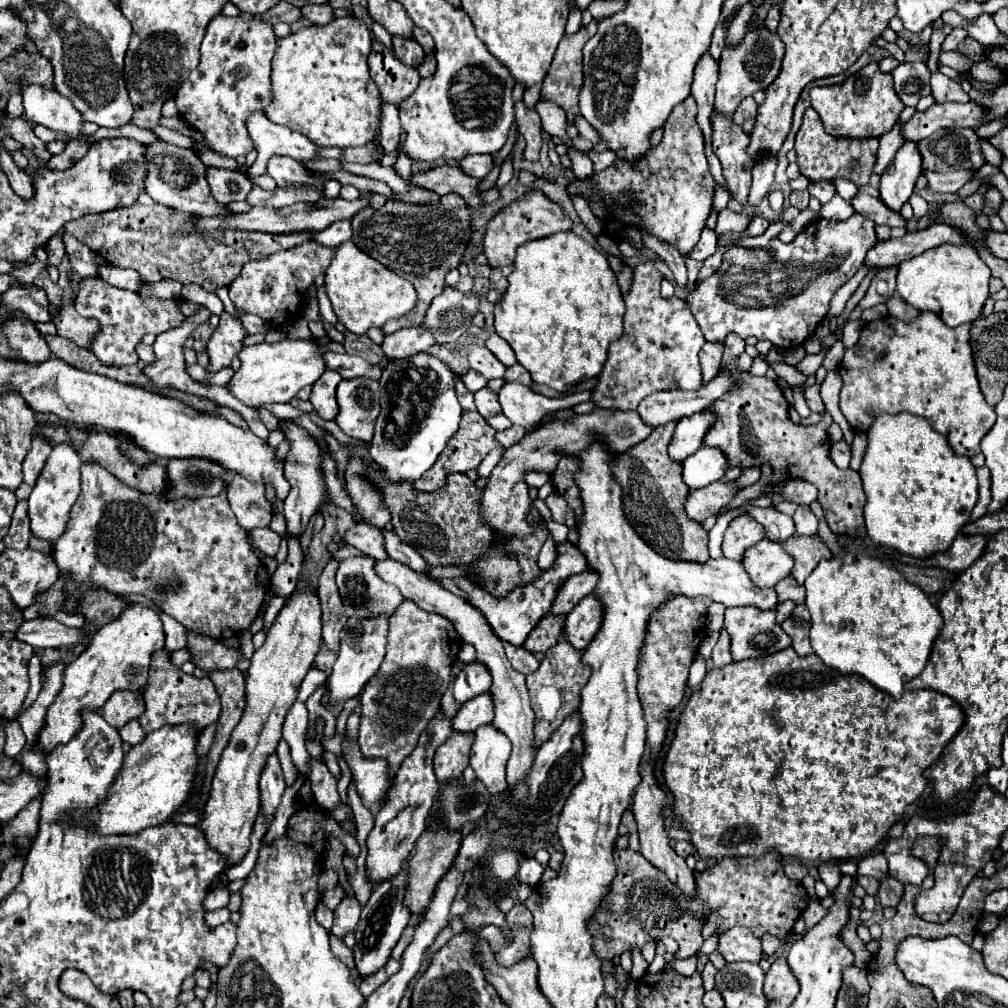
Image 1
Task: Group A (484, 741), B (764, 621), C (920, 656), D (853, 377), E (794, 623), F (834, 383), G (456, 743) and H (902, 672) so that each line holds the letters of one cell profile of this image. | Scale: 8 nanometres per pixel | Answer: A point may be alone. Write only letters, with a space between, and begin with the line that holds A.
A
B
C H
D
E
F
G

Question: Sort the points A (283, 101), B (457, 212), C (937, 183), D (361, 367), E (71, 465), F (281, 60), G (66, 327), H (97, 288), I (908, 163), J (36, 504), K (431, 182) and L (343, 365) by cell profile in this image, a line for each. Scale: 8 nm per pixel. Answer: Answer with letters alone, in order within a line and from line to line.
A F
B
C
D L
E J
G
H
I
K

